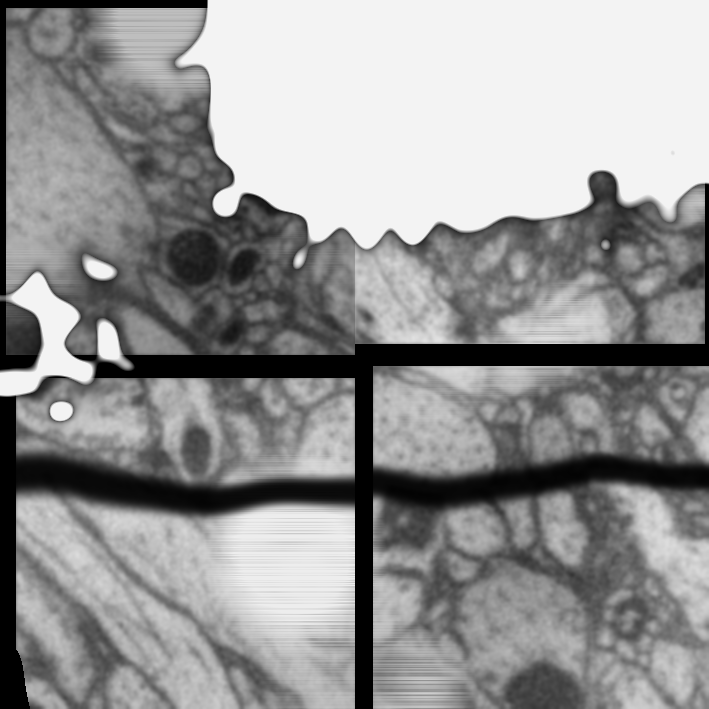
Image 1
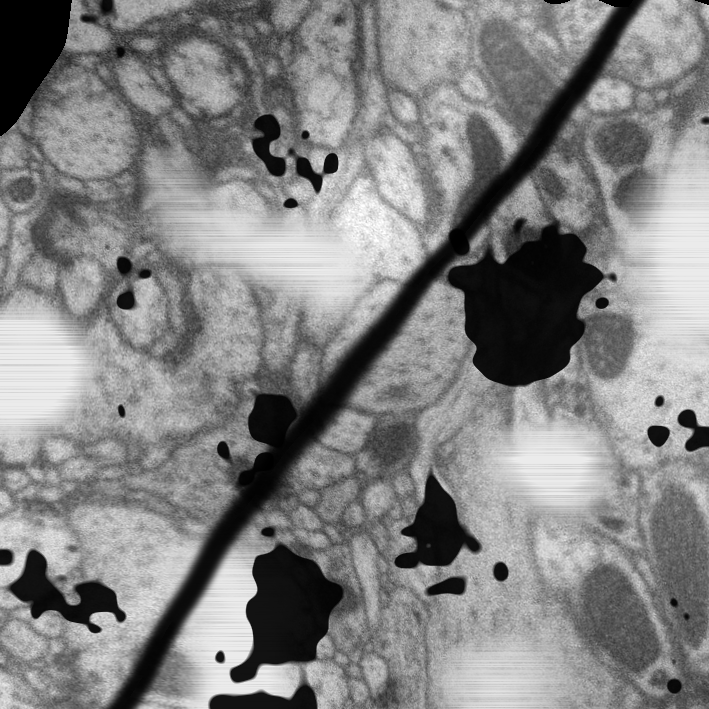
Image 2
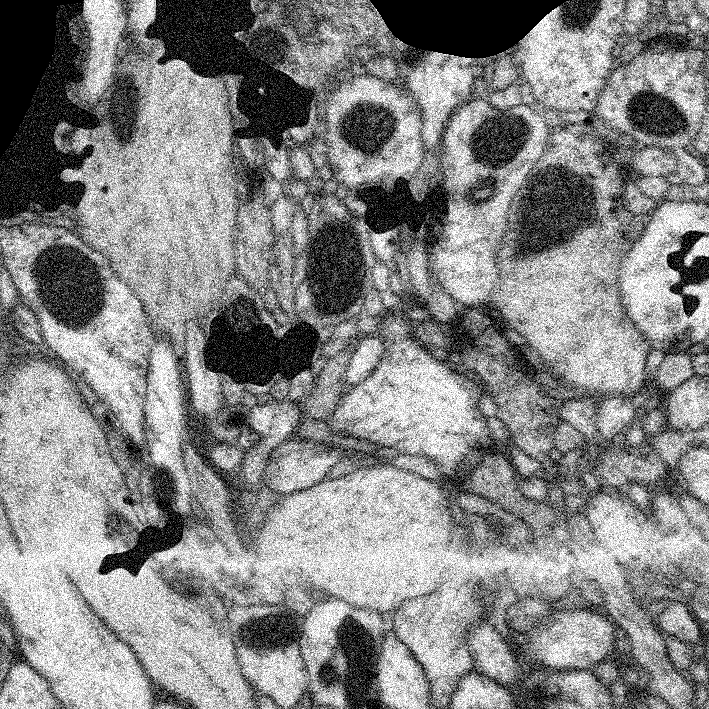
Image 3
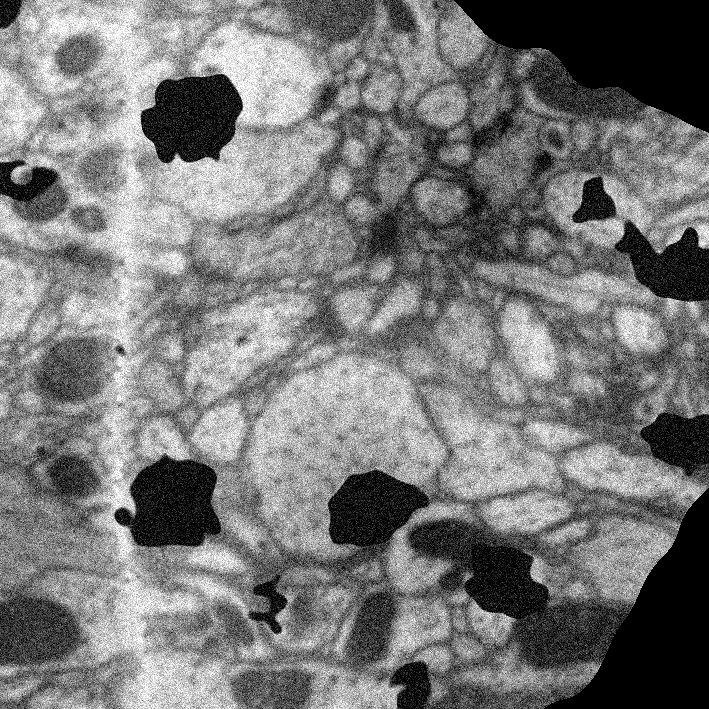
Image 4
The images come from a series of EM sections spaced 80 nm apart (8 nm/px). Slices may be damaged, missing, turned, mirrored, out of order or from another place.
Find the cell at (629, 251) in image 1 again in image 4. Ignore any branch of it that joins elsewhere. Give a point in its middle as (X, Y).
(455, 156)

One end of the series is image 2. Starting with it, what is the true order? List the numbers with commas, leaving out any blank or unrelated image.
2, 4, 3, 1

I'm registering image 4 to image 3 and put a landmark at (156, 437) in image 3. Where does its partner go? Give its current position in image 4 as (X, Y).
(176, 579)

